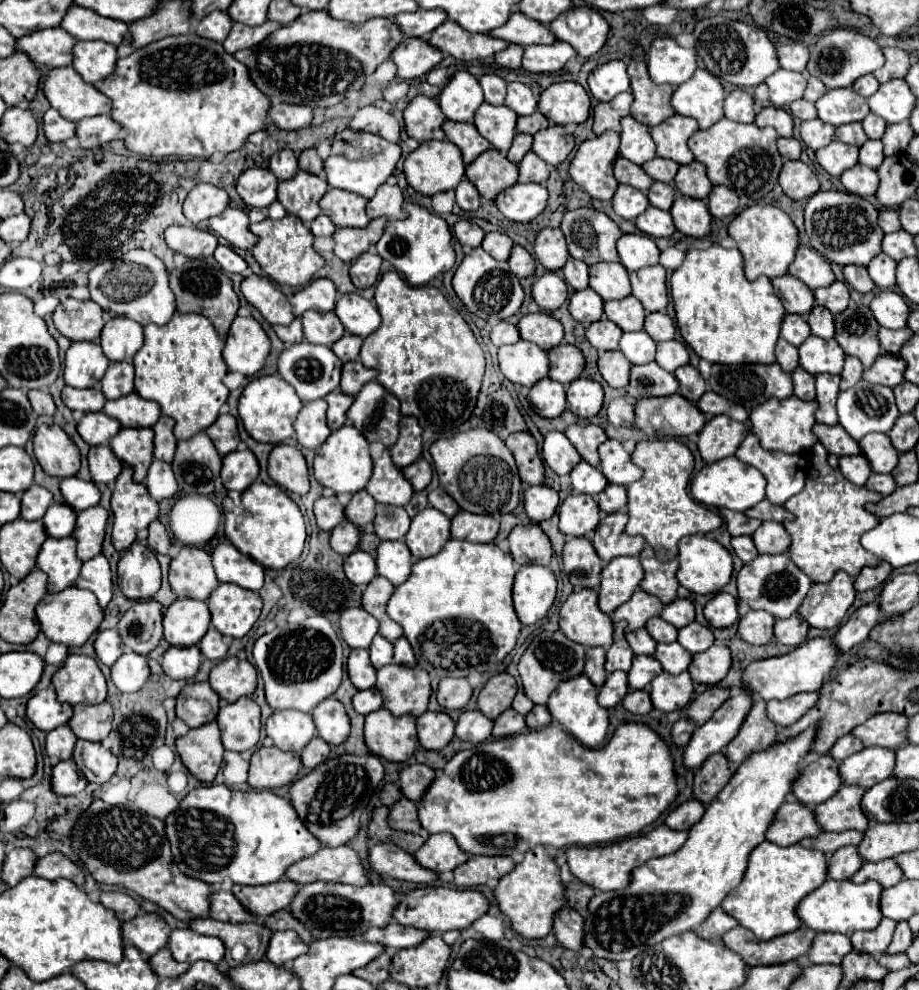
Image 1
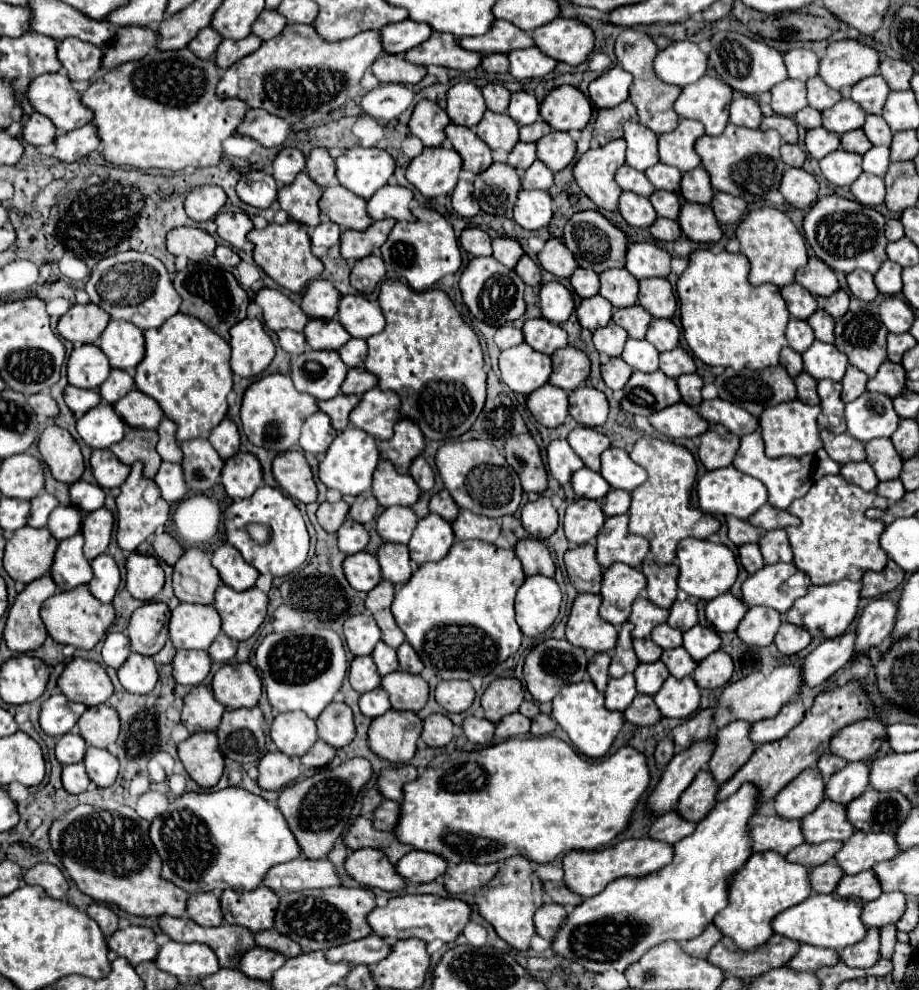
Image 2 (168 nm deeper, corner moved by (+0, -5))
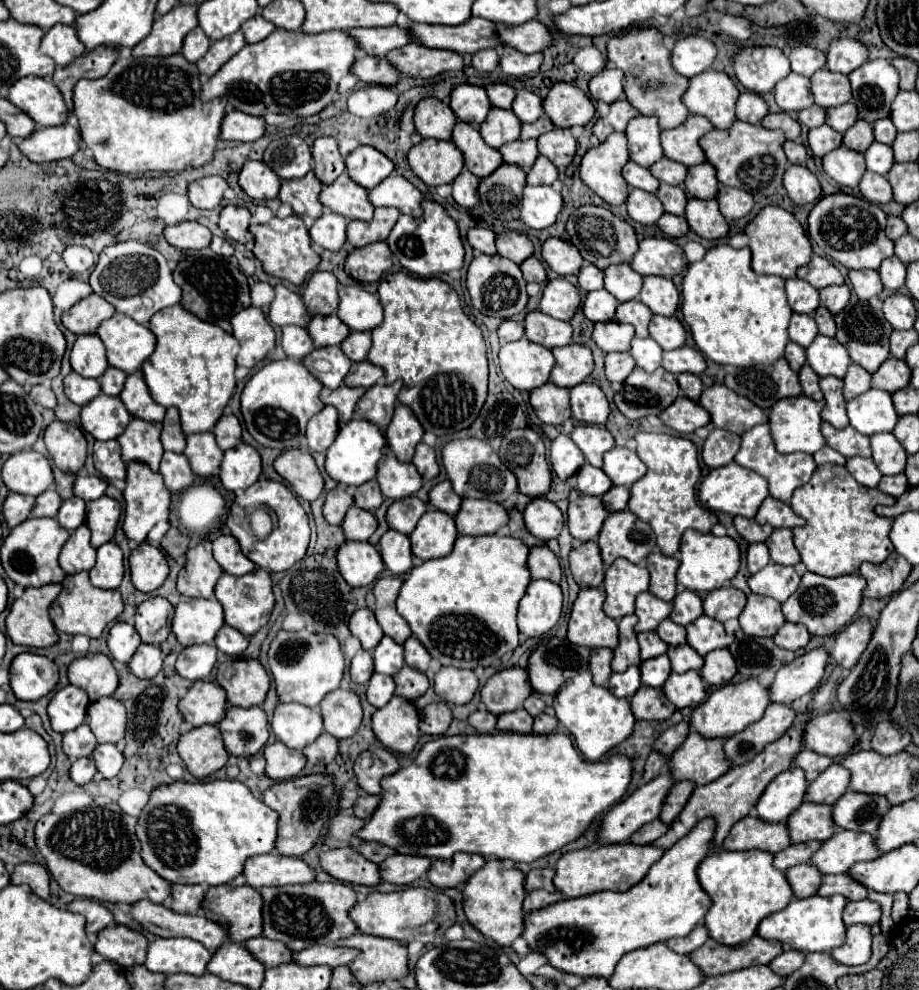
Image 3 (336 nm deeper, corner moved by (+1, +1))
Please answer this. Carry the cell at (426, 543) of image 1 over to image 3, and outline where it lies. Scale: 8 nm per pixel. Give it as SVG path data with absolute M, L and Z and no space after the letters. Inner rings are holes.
M430 509L426 515L422 515L410 535L412 553L422 561L444 557L452 551L456 535L454 519L448 513Z

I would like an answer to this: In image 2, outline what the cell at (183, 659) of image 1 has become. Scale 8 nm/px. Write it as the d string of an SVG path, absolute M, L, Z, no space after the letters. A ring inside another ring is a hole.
M181 649L177 651L171 665L173 665L173 677L179 685L199 685L211 669L211 659L207 651Z

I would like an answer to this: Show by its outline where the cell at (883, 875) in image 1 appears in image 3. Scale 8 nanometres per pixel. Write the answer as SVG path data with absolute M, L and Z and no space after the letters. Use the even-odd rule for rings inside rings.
M822 875L822 885L818 889L820 897L832 897L832 895L842 895L848 901L860 901L866 897L864 885L852 881L852 877L844 875Z

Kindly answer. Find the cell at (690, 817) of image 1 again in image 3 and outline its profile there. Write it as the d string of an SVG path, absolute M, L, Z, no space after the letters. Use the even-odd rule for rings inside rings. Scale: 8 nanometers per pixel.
M650 821L648 825L642 825L632 837L630 843L634 845L650 845L652 841L656 841L660 835L664 835L664 831L668 829L668 825L664 825L662 821Z

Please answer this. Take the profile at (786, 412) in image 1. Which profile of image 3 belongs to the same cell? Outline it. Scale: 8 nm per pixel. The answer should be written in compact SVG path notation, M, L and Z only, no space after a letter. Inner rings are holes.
M806 395L800 397L792 397L790 399L780 399L776 401L776 405L770 411L770 429L772 429L772 437L776 443L776 449L780 453L794 453L794 451L804 451L804 453L816 453L818 449L822 449L826 445L826 439L820 433L820 423L822 423L822 413L824 409L824 401L814 401Z

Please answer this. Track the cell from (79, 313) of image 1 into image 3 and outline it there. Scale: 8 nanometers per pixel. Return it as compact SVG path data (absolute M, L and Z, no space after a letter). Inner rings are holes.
M90 295L82 301L78 301L70 311L62 315L62 325L70 329L76 335L84 333L96 333L98 325L106 319L110 319L116 313L116 309L104 301L100 295Z

